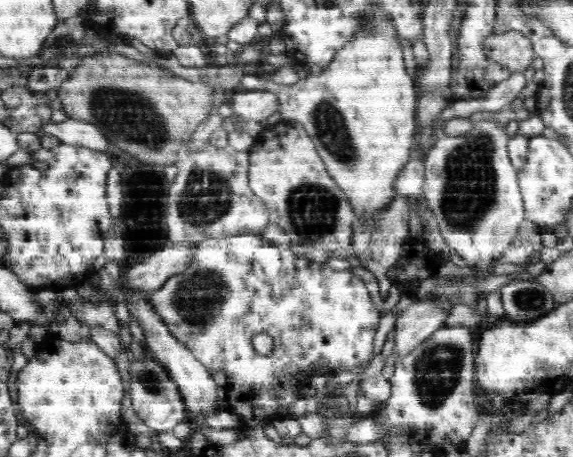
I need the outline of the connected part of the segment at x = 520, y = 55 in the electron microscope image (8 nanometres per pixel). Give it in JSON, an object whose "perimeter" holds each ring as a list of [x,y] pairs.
{"perimeter":[[[518,31],[491,32],[483,41],[485,56],[506,67],[511,73],[522,73],[536,58],[531,40]]]}

